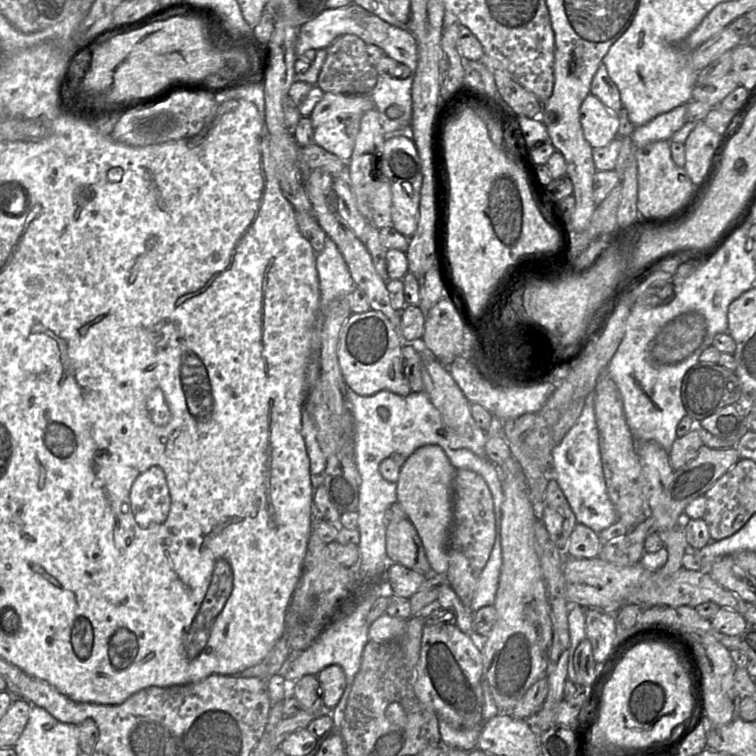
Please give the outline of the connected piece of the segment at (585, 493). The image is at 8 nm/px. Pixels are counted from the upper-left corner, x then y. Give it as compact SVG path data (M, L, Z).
M594 390L588 394L583 410L572 428L552 450L553 478L575 514L577 523L584 524L600 533L618 519L617 511L611 502L603 473L598 429L594 413Z

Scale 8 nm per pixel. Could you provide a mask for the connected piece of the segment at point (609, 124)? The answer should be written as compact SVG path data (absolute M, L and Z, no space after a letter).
M588 94L579 109L580 124L583 135L592 148L607 146L617 137L619 120L617 114L609 109L594 95Z

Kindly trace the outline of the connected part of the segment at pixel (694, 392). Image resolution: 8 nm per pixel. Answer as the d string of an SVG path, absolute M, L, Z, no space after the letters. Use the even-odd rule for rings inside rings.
M699 362L685 374L681 387L682 402L686 415L696 423L713 415L728 405L737 404L743 397L741 384L734 372L718 363Z

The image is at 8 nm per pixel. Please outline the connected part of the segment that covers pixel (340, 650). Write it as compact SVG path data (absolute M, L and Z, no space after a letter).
M377 595L368 596L365 600L357 604L351 612L334 619L308 649L302 652L291 651L290 658L283 665L280 672L267 679L271 706L276 702L284 701L288 696L293 696L290 694L290 684L302 676L308 674L318 675L321 670L329 665L339 665L346 676L346 687L338 704L328 712L330 712L333 718L333 726L342 726L348 696L354 678L361 666L364 647L369 641L368 631L370 624L367 622L367 616L376 597Z

